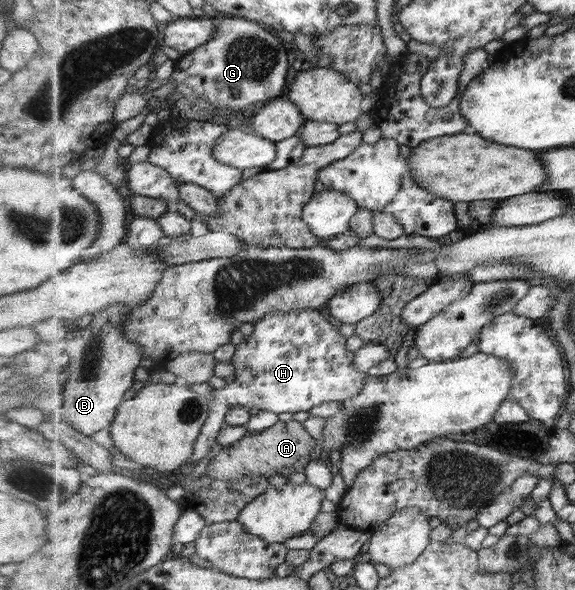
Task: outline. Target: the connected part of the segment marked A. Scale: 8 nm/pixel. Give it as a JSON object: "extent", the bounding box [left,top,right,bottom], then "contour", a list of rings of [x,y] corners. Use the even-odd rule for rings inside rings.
{"extent":[206,420,318,480],"contour":[[[294,420],[280,421],[268,430],[251,433],[241,441],[238,441],[238,443],[222,448],[222,450],[209,461],[206,473],[214,479],[222,480],[242,479],[248,475],[262,476],[266,478],[274,477],[274,475],[283,475],[288,478],[294,473],[294,471],[303,472],[304,469],[306,469],[308,463],[314,459],[312,452],[315,451],[314,449],[316,449],[317,443],[318,439],[312,436],[308,432],[308,429],[304,428],[304,423],[298,423],[298,421]]]}

